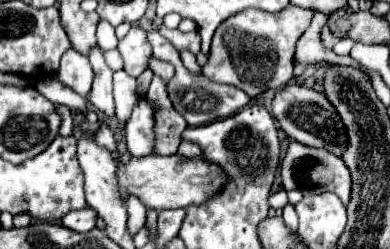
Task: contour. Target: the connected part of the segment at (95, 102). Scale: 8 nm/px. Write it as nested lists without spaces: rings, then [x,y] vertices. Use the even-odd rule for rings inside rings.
[[[94,48],[90,54],[90,64],[94,70],[94,82],[90,90],[90,104],[96,110],[102,110],[108,118],[114,118],[114,96],[112,96],[112,70],[106,66],[102,50]]]

